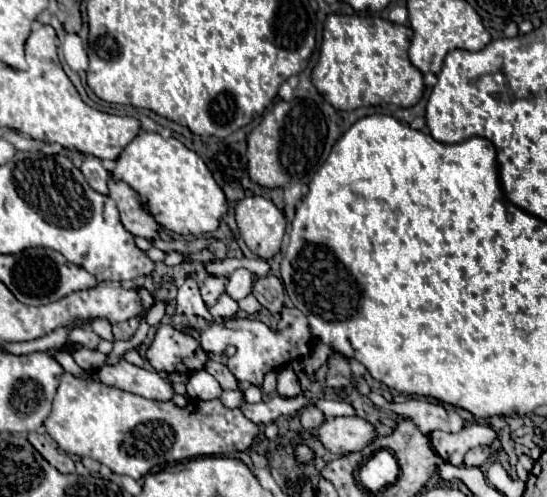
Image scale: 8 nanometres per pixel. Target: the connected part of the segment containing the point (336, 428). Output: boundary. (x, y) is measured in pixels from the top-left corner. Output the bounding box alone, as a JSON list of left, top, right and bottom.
[316,417,376,455]

